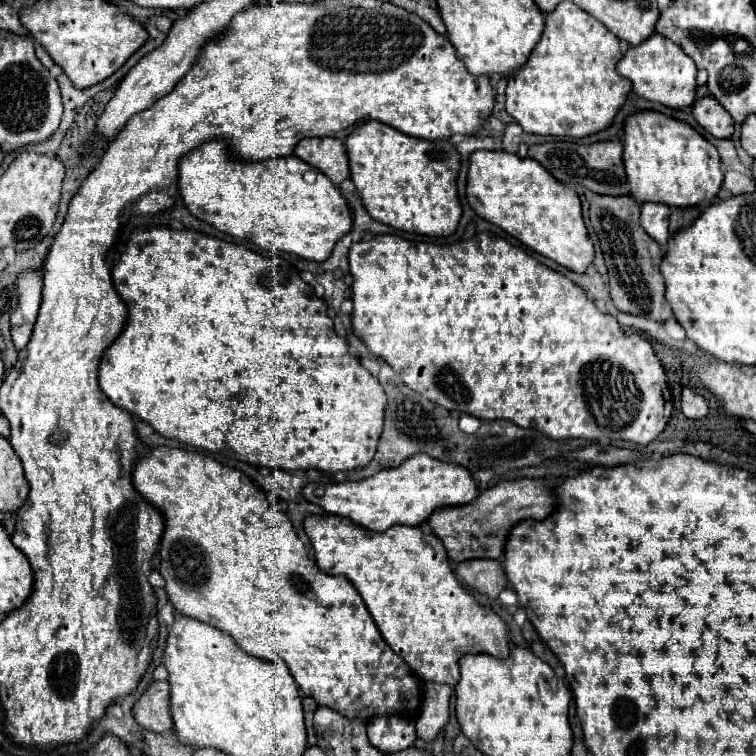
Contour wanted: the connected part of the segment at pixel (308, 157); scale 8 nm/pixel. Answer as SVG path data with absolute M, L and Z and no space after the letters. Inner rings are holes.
M306 137L298 141L294 155L322 171L334 185L340 185L350 175L344 141L338 137Z

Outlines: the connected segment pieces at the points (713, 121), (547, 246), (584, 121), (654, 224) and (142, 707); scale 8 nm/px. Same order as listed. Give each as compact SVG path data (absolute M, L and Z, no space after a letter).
M710 95L694 101L692 115L714 137L724 139L724 137L732 137L732 133L734 133L734 119L730 119L730 115L726 115L724 107Z
M474 151L468 165L466 199L482 219L498 225L532 251L556 261L558 265L568 267L570 271L584 273L594 259L594 245L592 241L588 241L588 231L582 221L582 207L576 191L558 183L540 163L530 157L520 159L518 155L508 151Z
M562 1L546 15L542 37L526 63L508 77L506 111L526 133L586 137L602 131L632 89L630 79L616 73L620 57L616 35L578 5Z
M642 203L642 213L640 213L640 223L644 231L658 241L660 245L666 245L670 233L668 233L668 217L670 217L670 207L664 203Z
M154 681L142 697L134 703L132 713L134 719L148 731L166 733L172 729L172 717L168 713L168 699L170 699L168 681Z

